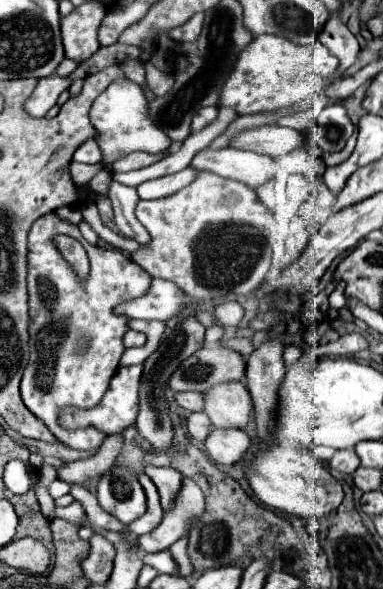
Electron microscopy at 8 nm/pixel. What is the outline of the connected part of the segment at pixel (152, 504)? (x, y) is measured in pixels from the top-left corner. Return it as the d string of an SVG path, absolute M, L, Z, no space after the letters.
M144 473L138 475L138 481L144 487L144 493L146 493L146 499L148 499L148 511L140 519L130 523L128 527L130 527L130 531L134 535L144 535L144 533L150 533L150 531L154 531L158 527L160 517L164 515L164 511L160 507L160 495L156 491L156 485Z

